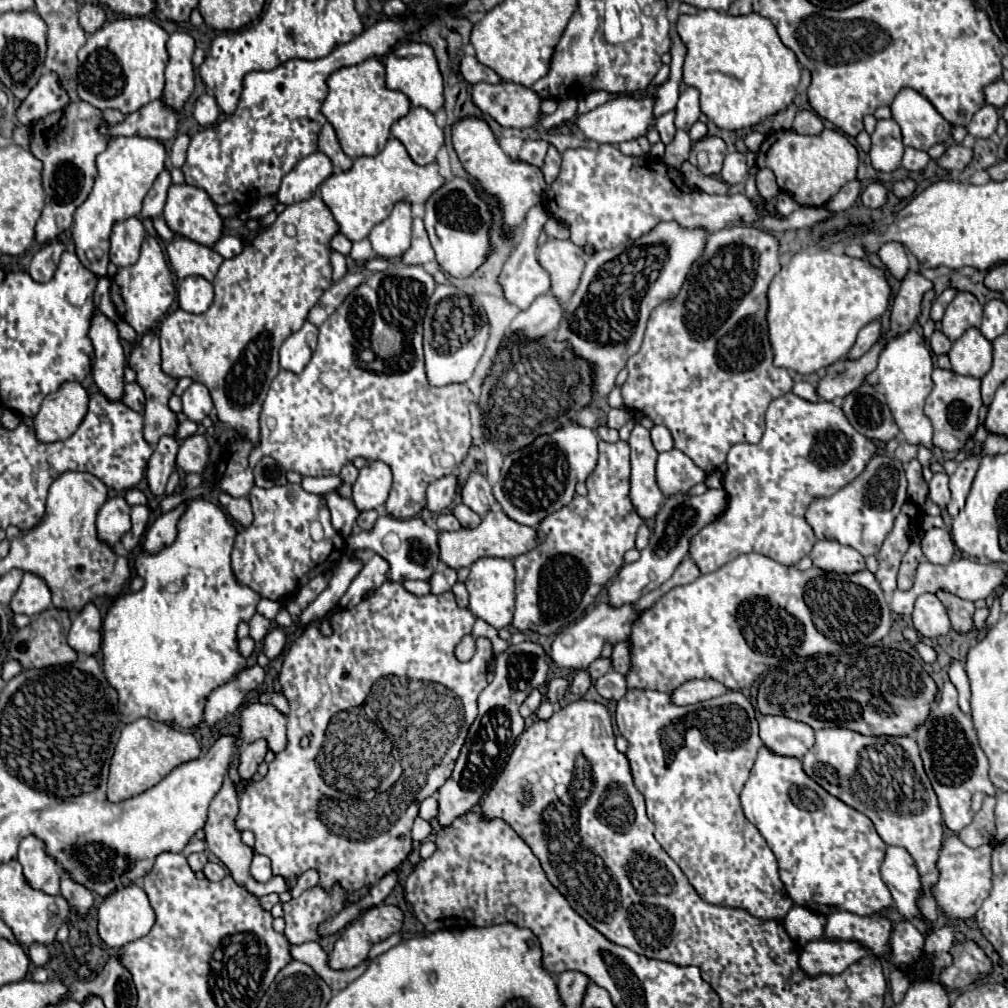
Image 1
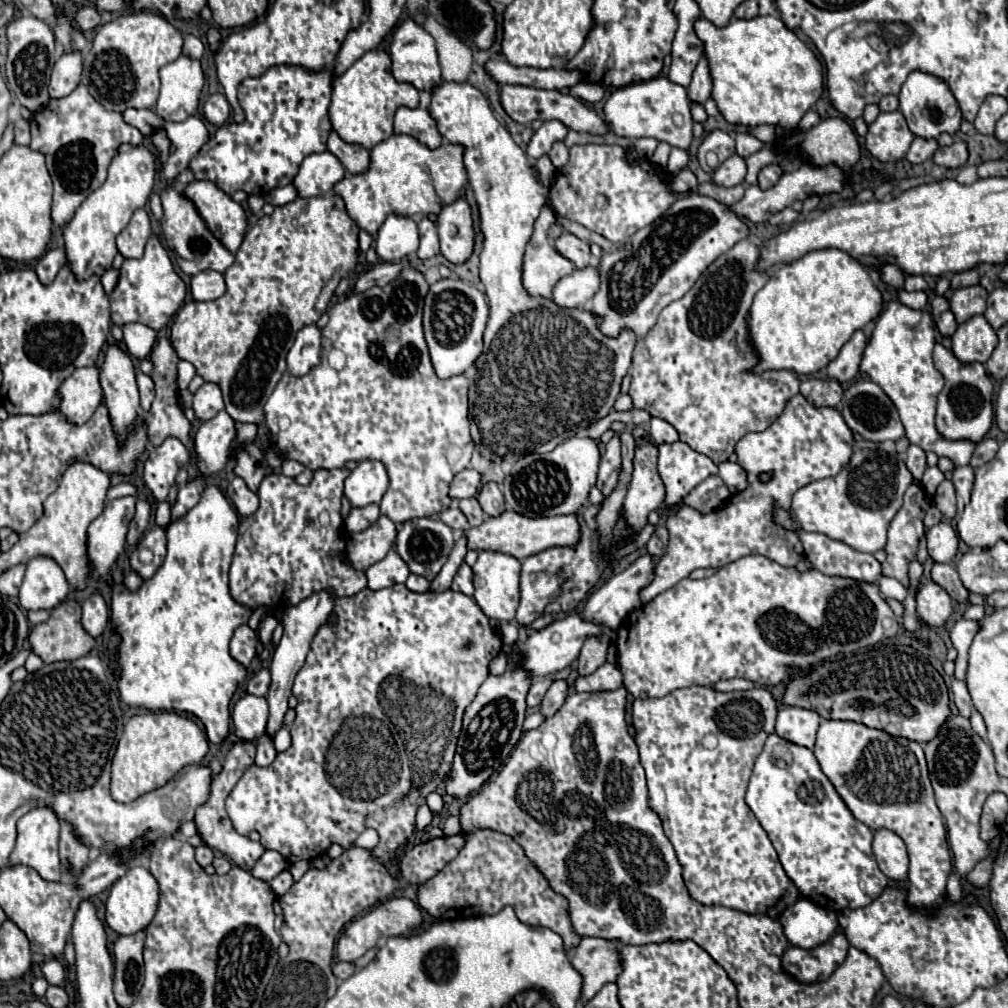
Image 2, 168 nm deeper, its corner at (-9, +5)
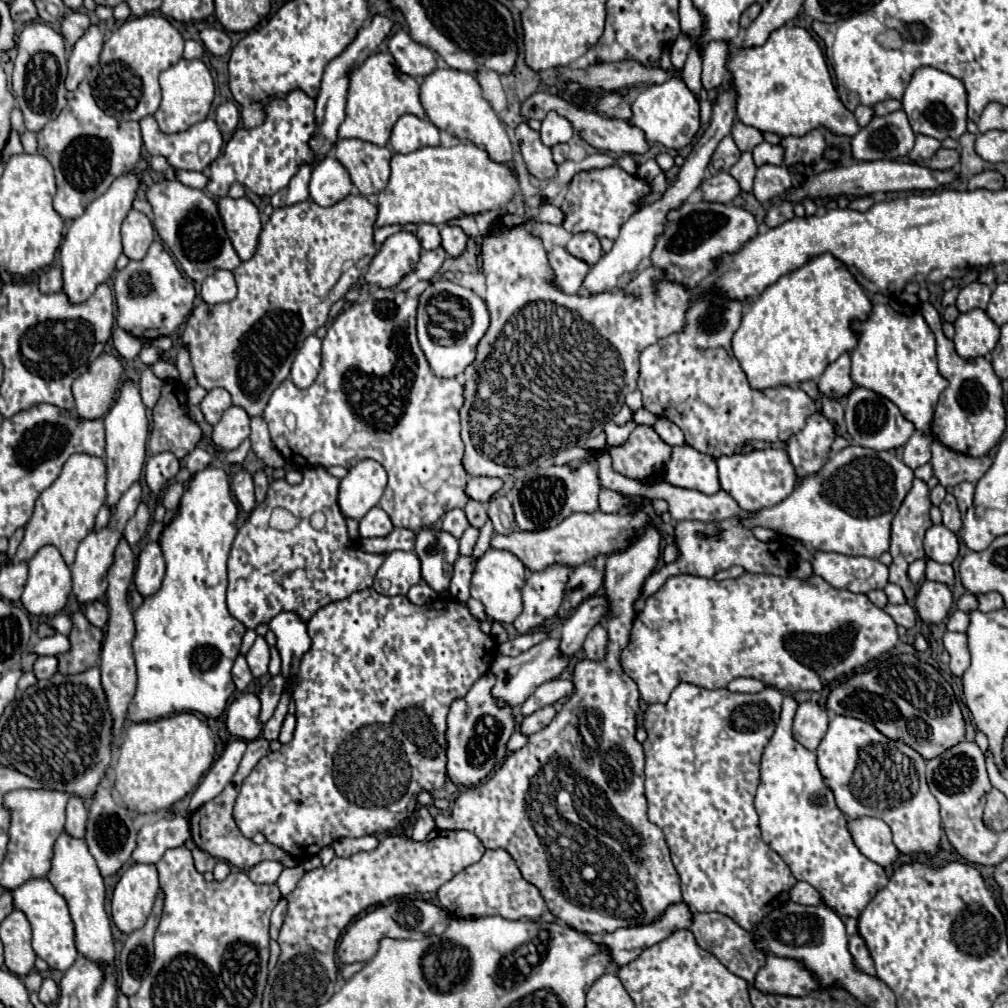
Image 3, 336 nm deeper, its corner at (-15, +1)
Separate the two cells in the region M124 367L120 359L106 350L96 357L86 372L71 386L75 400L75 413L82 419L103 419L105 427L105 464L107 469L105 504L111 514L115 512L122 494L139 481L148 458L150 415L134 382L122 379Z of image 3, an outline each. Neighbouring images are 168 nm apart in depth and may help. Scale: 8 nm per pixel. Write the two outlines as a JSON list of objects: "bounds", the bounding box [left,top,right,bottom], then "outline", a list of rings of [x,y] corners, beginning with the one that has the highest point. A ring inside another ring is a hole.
[{"bounds":[72,351,123,419],"outline":[[[103,351],[72,383],[75,413],[82,419],[103,419],[123,384],[123,373],[120,359]]]},{"bounds":[103,380,150,514],"outline":[[[124,380],[116,400],[108,414],[103,417],[105,427],[105,464],[107,469],[105,504],[111,514],[115,512],[122,494],[139,481],[148,458],[147,439],[149,439],[150,415],[142,401],[140,390],[134,382]]]}]

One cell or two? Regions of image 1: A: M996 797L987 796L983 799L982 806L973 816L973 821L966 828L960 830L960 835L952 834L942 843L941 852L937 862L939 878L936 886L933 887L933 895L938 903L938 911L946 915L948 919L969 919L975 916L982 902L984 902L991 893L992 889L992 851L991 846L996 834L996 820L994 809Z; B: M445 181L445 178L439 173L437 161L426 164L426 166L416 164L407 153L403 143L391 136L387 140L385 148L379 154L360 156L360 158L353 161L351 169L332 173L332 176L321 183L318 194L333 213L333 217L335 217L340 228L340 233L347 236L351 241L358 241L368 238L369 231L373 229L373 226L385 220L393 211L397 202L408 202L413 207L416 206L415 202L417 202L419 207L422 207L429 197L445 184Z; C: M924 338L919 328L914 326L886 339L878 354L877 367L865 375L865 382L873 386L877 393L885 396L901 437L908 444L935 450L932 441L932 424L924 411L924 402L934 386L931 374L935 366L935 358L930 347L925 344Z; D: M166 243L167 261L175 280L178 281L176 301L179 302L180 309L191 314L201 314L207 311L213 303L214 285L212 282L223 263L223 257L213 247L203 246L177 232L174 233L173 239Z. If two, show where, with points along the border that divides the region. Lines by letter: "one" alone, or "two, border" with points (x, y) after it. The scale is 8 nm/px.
A: two, border (958, 835), (970, 847), (978, 847), (984, 844), (990, 845)
B: one
C: one
D: two, border (178, 281), (188, 275), (195, 274), (201, 275), (211, 282)

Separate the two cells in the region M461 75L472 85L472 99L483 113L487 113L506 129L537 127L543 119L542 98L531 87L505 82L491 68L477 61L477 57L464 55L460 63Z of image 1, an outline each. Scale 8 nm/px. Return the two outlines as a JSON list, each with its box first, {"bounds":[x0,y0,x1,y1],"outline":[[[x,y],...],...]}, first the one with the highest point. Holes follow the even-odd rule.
[{"bounds":[460,55,504,85],"outline":[[[464,55],[460,63],[461,75],[469,84],[475,85],[480,82],[488,84],[500,84],[504,82],[491,68],[477,61],[477,57]]]},{"bounds":[472,81,544,129],"outline":[[[504,81],[500,84],[480,82],[472,85],[472,99],[483,113],[487,113],[506,129],[536,128],[539,121],[544,117],[540,108],[542,98],[531,87],[521,86],[521,84],[515,84],[514,82]]]}]

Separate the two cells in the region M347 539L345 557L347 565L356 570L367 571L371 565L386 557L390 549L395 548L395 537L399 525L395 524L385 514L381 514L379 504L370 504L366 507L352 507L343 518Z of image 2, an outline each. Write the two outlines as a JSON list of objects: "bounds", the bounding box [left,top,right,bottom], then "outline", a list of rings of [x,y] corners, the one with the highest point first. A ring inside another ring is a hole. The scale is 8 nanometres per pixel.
[{"bounds":[343,504,381,534],"outline":[[[370,504],[366,507],[352,507],[343,518],[346,533],[358,534],[364,529],[368,529],[370,525],[373,525],[378,518],[380,518],[381,509],[379,504]]]},{"bounds":[345,514,399,571],"outline":[[[385,514],[358,534],[348,534],[345,557],[347,565],[356,570],[367,571],[371,565],[386,557],[395,548],[395,537],[399,525]]]}]

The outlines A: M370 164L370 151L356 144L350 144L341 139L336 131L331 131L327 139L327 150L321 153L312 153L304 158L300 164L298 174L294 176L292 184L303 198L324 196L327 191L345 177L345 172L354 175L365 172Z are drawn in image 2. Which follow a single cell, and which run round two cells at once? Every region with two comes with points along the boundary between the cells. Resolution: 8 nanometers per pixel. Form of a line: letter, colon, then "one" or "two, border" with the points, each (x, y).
A: two, border (327, 150), (339, 160), (345, 171)

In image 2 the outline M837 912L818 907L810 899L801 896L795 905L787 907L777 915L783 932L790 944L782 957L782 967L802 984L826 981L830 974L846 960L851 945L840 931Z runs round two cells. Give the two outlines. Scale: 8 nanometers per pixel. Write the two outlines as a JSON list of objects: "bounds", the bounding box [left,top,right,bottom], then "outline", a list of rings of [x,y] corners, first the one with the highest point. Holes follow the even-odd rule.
[{"bounds":[777,896,840,949],"outline":[[[801,896],[777,917],[791,946],[812,949],[840,931],[837,914]]]},{"bounds":[782,931,851,984],"outline":[[[837,931],[829,941],[812,949],[789,946],[782,957],[782,967],[802,984],[826,981],[846,960],[851,945],[843,932]]]}]

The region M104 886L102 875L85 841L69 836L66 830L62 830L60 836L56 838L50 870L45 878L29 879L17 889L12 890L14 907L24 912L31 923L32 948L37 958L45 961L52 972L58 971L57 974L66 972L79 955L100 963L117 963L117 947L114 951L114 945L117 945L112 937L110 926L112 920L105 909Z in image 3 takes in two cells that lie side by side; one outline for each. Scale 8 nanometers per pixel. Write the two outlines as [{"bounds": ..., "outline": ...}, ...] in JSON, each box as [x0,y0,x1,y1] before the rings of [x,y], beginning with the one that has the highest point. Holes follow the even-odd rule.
[{"bounds":[45,830,117,964],"outline":[[[62,830],[56,838],[53,847],[53,855],[48,874],[45,875],[52,883],[52,888],[64,897],[68,904],[69,913],[75,927],[75,945],[79,955],[84,955],[92,961],[116,964],[117,947],[113,940],[110,920],[105,909],[105,884],[96,861],[84,840],[69,836],[66,830]]]},{"bounds":[12,879,79,974],"outline":[[[29,879],[12,890],[14,907],[24,912],[31,923],[32,948],[37,958],[42,959],[57,974],[66,972],[79,956],[75,945],[75,927],[69,913],[68,904],[48,879]]]}]

